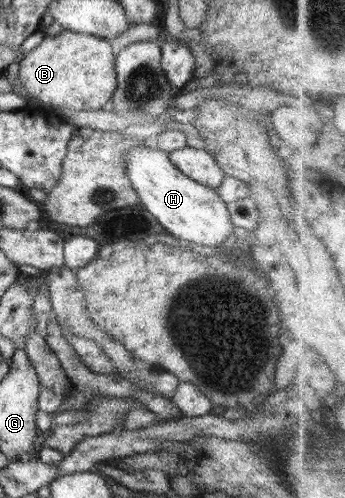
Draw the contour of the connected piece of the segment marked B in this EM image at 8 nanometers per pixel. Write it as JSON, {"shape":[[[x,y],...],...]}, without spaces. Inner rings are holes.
{"shape":[[[62,30],[54,36],[45,36],[36,49],[26,54],[19,63],[18,81],[39,105],[54,111],[102,110],[116,91],[115,56],[109,40],[72,30]]]}

